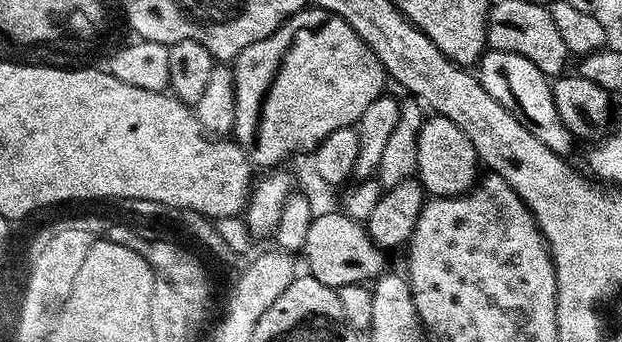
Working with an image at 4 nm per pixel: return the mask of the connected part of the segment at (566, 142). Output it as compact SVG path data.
M489 50L481 57L480 68L479 79L483 90L487 90L487 94L491 94L491 98L495 98L495 102L499 102L499 106L503 106L511 114L515 114L515 118L519 118L519 122L523 126L527 126L527 130L531 130L531 134L535 134L535 138L539 138L539 142L543 142L543 146L550 148L556 156L565 158L570 155L568 152L573 148L575 137L572 132L567 130L567 126L563 126L563 118L559 118L559 112L555 110L550 77L544 76L539 70L539 66L535 66L535 62L523 58L523 54Z

